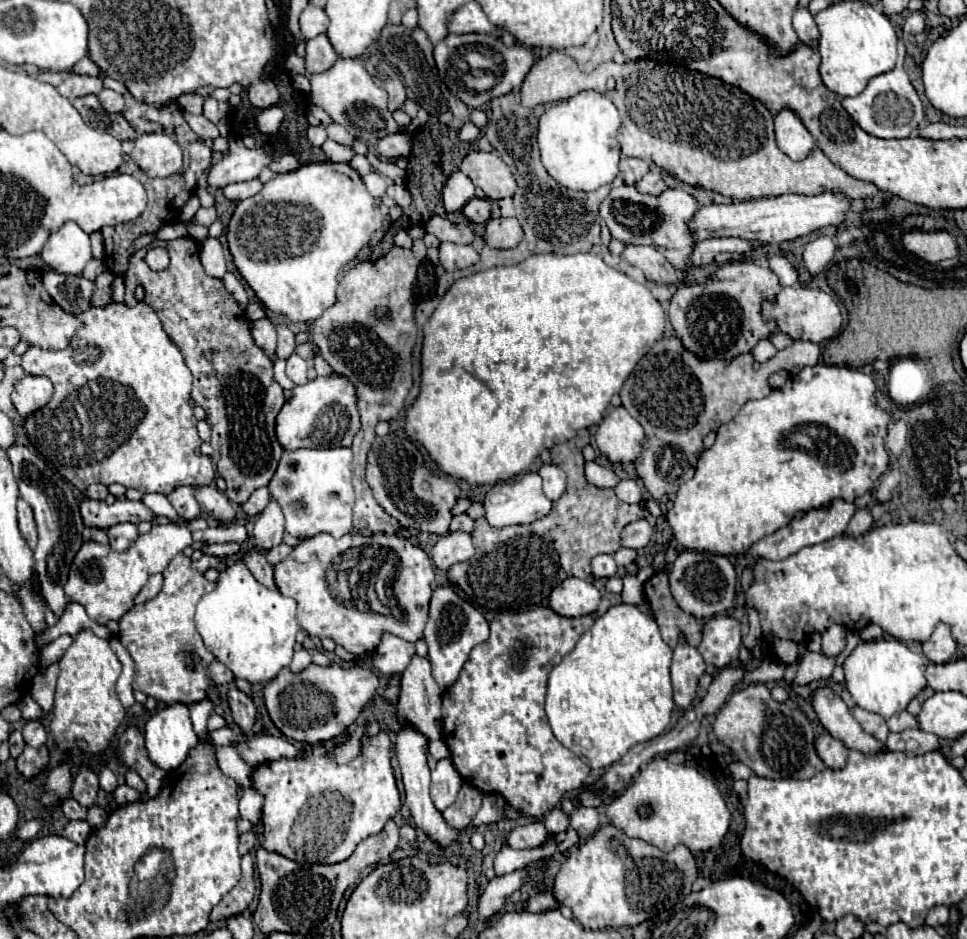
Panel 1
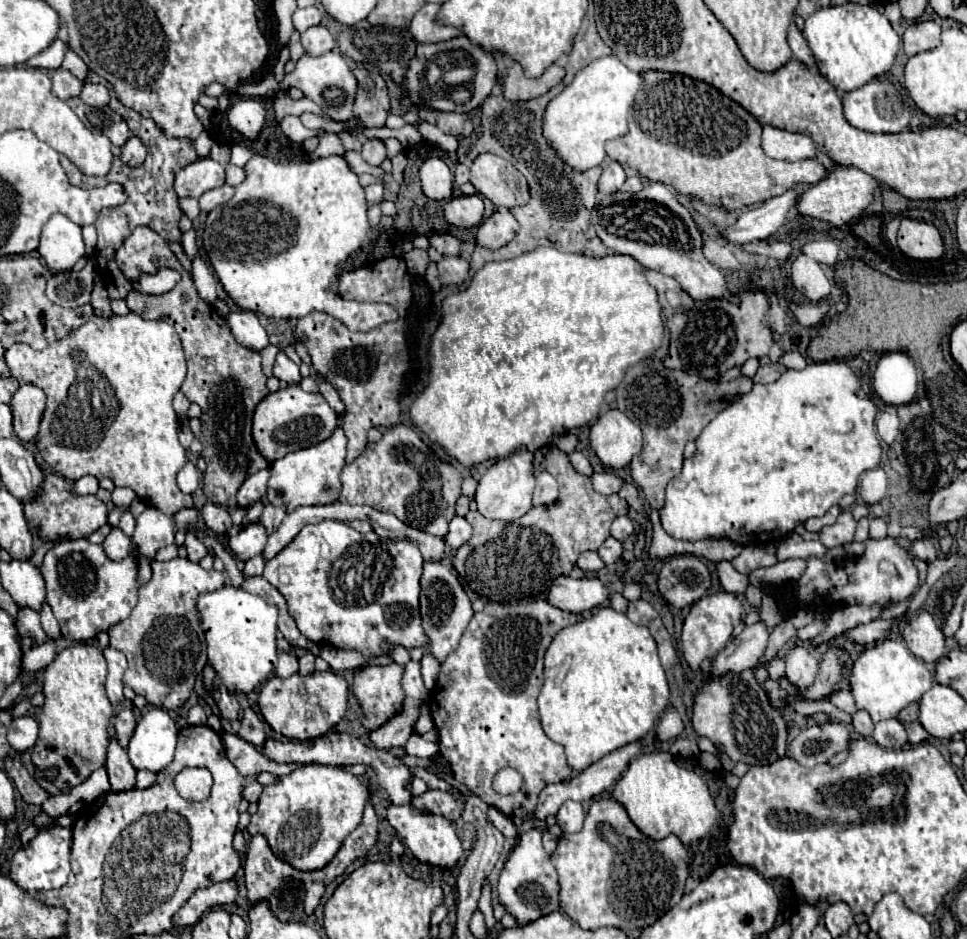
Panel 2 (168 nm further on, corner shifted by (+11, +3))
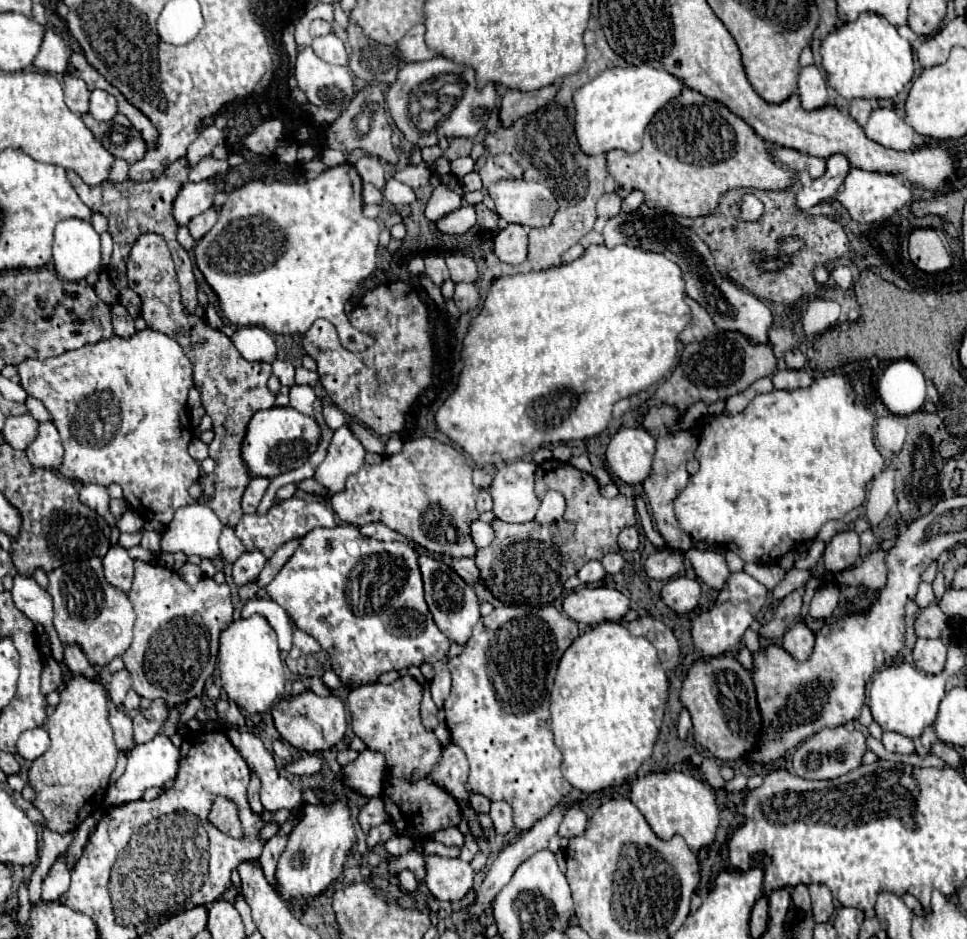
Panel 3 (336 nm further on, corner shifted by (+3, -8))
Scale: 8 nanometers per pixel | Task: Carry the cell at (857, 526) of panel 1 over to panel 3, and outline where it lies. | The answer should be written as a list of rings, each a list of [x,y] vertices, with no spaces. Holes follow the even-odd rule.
[[[855,531],[837,533],[825,547],[823,563],[829,573],[837,573],[857,565],[859,561],[859,535]]]

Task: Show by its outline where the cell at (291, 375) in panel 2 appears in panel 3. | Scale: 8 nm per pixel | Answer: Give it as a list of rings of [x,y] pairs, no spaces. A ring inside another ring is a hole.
[[[275,359],[271,363],[271,367],[273,367],[273,375],[281,381],[281,385],[289,385],[291,387],[295,383],[295,367],[289,361]]]

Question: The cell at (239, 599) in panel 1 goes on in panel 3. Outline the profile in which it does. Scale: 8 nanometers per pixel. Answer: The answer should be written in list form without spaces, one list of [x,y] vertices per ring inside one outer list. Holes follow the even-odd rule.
[[[261,615],[251,619],[233,621],[221,635],[219,645],[219,675],[223,689],[231,701],[235,701],[247,713],[263,713],[271,709],[283,695],[285,667],[279,657],[277,635]]]

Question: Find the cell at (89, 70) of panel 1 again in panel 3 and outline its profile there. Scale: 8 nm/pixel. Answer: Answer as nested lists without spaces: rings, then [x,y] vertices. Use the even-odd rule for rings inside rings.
[[[37,5],[35,7],[35,15],[37,15],[37,21],[43,25],[45,29],[45,35],[43,35],[43,43],[41,43],[41,49],[33,61],[33,65],[41,71],[49,71],[49,73],[65,73],[67,71],[67,59],[69,59],[69,49],[65,45],[65,41],[61,37],[57,37],[51,27],[47,25],[45,21],[45,11],[43,11],[43,5]]]

